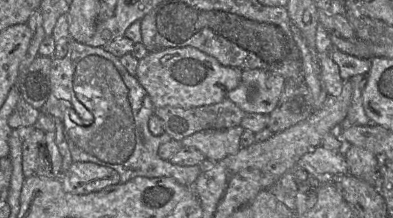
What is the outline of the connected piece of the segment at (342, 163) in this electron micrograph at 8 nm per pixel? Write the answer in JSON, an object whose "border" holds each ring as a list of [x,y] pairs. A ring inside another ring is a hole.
{"border":[[[322,145],[304,154],[297,164],[315,177],[349,174],[343,152],[329,150]]]}

